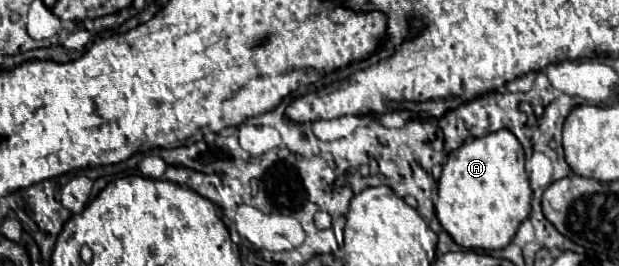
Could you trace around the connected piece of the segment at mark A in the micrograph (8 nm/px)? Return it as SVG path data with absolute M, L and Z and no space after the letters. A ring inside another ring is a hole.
M509 129L471 139L451 151L439 177L435 213L453 241L465 249L505 249L517 227L531 213L531 187L525 173L525 153Z

